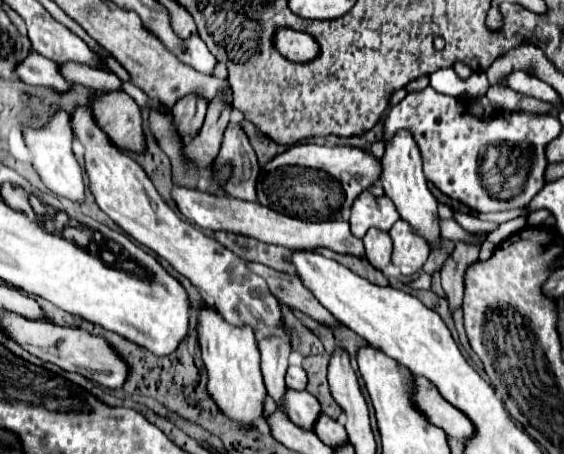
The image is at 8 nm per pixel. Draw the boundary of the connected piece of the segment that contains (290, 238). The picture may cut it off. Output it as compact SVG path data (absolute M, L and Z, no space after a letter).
M173 187L171 199L177 205L177 211L183 217L187 217L189 221L195 221L195 225L199 225L201 229L249 235L249 237L261 239L265 243L273 243L273 245L289 247L289 249L295 249L295 247L297 249L327 247L327 249L337 251L337 253L349 253L349 255L365 257L363 243L361 243L361 239L353 237L347 221L309 223L309 221L281 215L277 211L269 211L269 207L261 207L259 203L247 203L247 201L225 197L225 195L209 195L209 193L203 193L197 189L185 189L185 187Z

